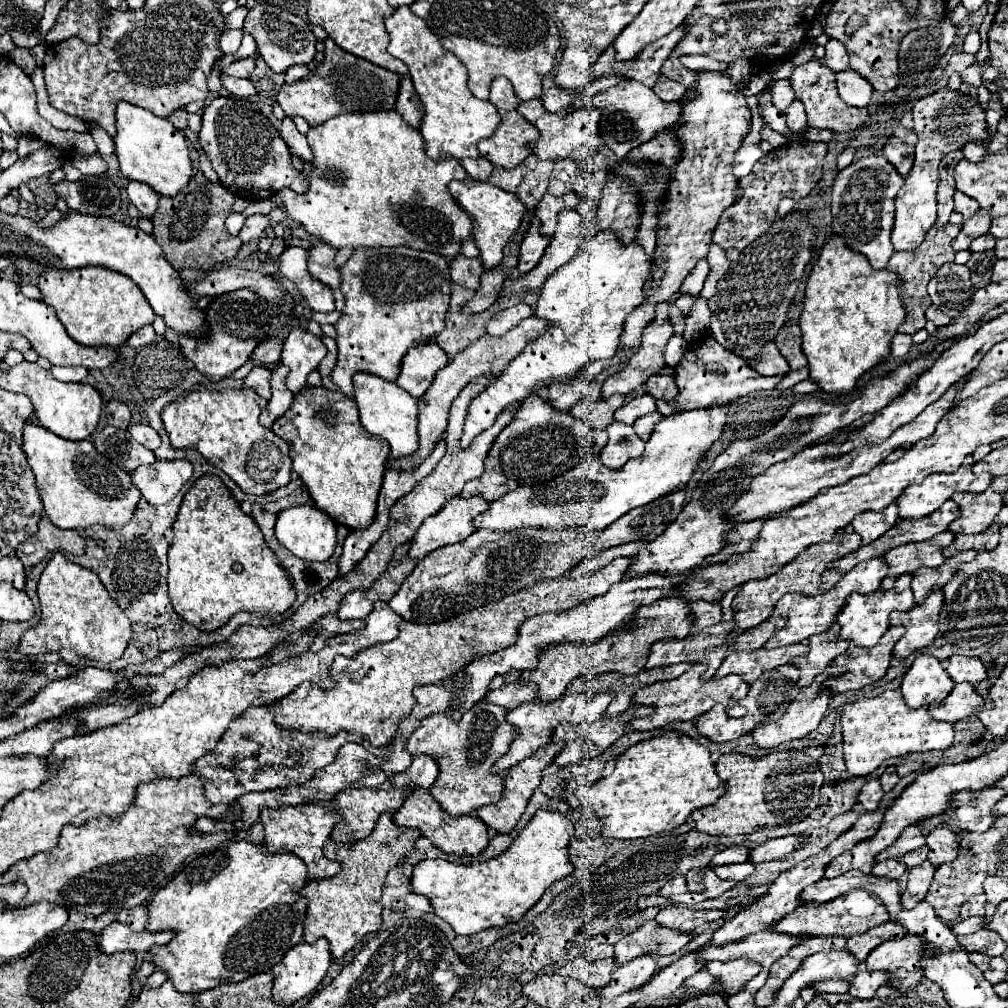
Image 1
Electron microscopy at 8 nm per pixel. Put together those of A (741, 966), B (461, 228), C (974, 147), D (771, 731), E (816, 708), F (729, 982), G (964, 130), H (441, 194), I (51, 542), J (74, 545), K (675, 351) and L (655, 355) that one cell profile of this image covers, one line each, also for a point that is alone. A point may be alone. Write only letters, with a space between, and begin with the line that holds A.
A F
B H
C
D E
G
I J
K
L

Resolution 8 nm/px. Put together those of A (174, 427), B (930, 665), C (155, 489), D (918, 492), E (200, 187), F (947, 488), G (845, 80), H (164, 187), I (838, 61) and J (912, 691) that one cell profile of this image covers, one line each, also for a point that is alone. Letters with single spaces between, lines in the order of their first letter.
A
B J
C
D F
E
G
H
I

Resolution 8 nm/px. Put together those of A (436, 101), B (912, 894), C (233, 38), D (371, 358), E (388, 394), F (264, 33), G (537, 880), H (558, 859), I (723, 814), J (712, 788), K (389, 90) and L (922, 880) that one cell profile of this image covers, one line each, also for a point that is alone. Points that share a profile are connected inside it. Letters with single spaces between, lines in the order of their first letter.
A
B L
C
D
E
F
G H
I
J
K

